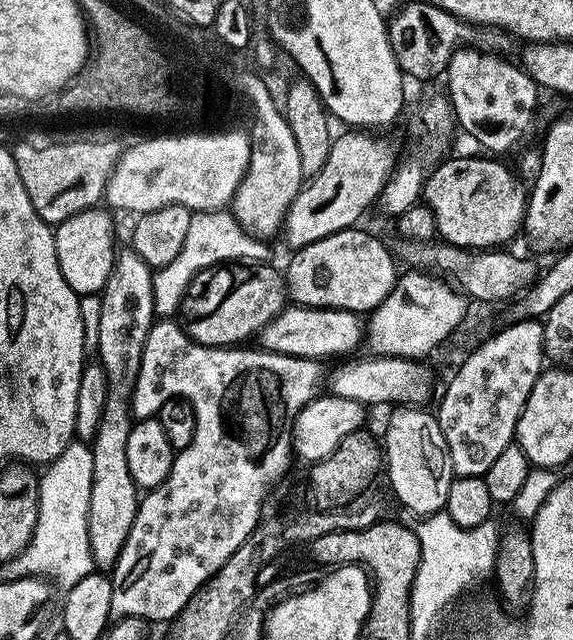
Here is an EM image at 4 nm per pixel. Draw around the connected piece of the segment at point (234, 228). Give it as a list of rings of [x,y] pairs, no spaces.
[[[226,209],[194,211],[186,243],[183,244],[179,256],[175,256],[171,264],[160,266],[154,271],[152,280],[152,295],[155,296],[154,315],[161,320],[170,319],[167,317],[171,315],[174,317],[180,311],[182,296],[191,280],[201,270],[236,262],[270,263],[273,260],[273,252],[269,245],[271,244],[248,233]]]

